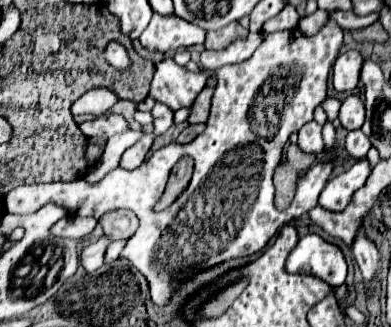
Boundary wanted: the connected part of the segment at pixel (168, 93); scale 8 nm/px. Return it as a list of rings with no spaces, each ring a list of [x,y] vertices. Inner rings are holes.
[[[327,20],[315,36],[305,36],[297,26],[283,32],[267,34],[261,46],[253,52],[253,56],[241,64],[223,66],[217,70],[201,70],[197,74],[187,72],[183,66],[177,66],[173,60],[165,60],[155,66],[155,76],[151,82],[149,96],[155,102],[165,104],[173,112],[177,112],[179,108],[189,108],[199,96],[199,92],[207,86],[207,80],[211,76],[217,78],[207,126],[191,144],[185,144],[185,146],[169,144],[163,150],[153,152],[151,158],[145,160],[135,172],[119,172],[119,176],[115,176],[115,180],[123,180],[123,184],[115,184],[115,188],[119,188],[119,196],[115,196],[119,204],[115,204],[115,208],[131,210],[139,218],[139,228],[129,238],[119,258],[127,260],[133,270],[141,272],[147,278],[151,300],[157,306],[169,304],[171,296],[179,290],[179,286],[189,282],[195,272],[209,270],[233,258],[243,258],[243,256],[251,256],[259,252],[285,224],[289,224],[291,220],[297,220],[301,214],[317,206],[317,198],[334,168],[333,156],[311,166],[299,178],[299,186],[297,186],[299,190],[291,206],[281,212],[275,210],[273,206],[271,176],[281,162],[281,152],[289,140],[289,132],[297,132],[303,124],[313,120],[315,108],[321,106],[321,102],[325,100],[327,78],[339,56],[341,44],[343,44],[343,30],[337,26],[335,20]],[[183,154],[189,154],[195,162],[191,184],[169,208],[165,208],[163,212],[153,212],[155,202],[163,194],[163,186],[167,182],[169,170],[175,166],[175,162]]]

